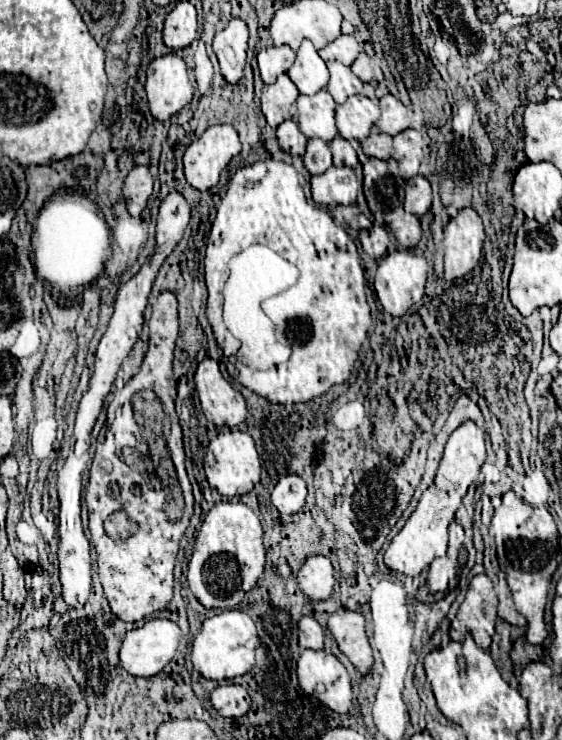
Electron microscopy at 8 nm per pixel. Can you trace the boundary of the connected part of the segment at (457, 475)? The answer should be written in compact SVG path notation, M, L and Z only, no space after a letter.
M463 422L447 440L445 454L437 468L433 484L421 494L417 508L407 518L405 526L399 534L391 540L389 548L385 550L385 564L399 574L405 576L419 576L437 556L445 554L447 550L447 526L453 520L457 508L461 506L467 488L475 482L481 464L485 462L485 432L477 428L475 422Z

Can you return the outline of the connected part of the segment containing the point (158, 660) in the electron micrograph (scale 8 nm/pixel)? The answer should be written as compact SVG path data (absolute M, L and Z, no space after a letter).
M149 620L141 628L135 628L127 632L123 646L121 646L121 666L131 674L131 676L141 676L141 678L151 678L159 674L175 656L177 646L181 640L181 630L175 622L171 620Z

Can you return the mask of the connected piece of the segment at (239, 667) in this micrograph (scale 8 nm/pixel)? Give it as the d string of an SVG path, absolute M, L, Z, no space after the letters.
M223 610L211 618L207 618L197 632L191 646L191 662L193 668L209 680L233 680L249 672L255 666L255 650L259 648L259 636L253 620L241 610Z

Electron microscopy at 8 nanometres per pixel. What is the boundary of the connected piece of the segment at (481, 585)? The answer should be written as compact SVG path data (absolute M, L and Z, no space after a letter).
M487 574L473 576L463 604L459 606L456 620L451 623L451 640L461 642L468 632L473 634L477 646L483 650L489 648L491 636L495 632L497 618L497 596Z

